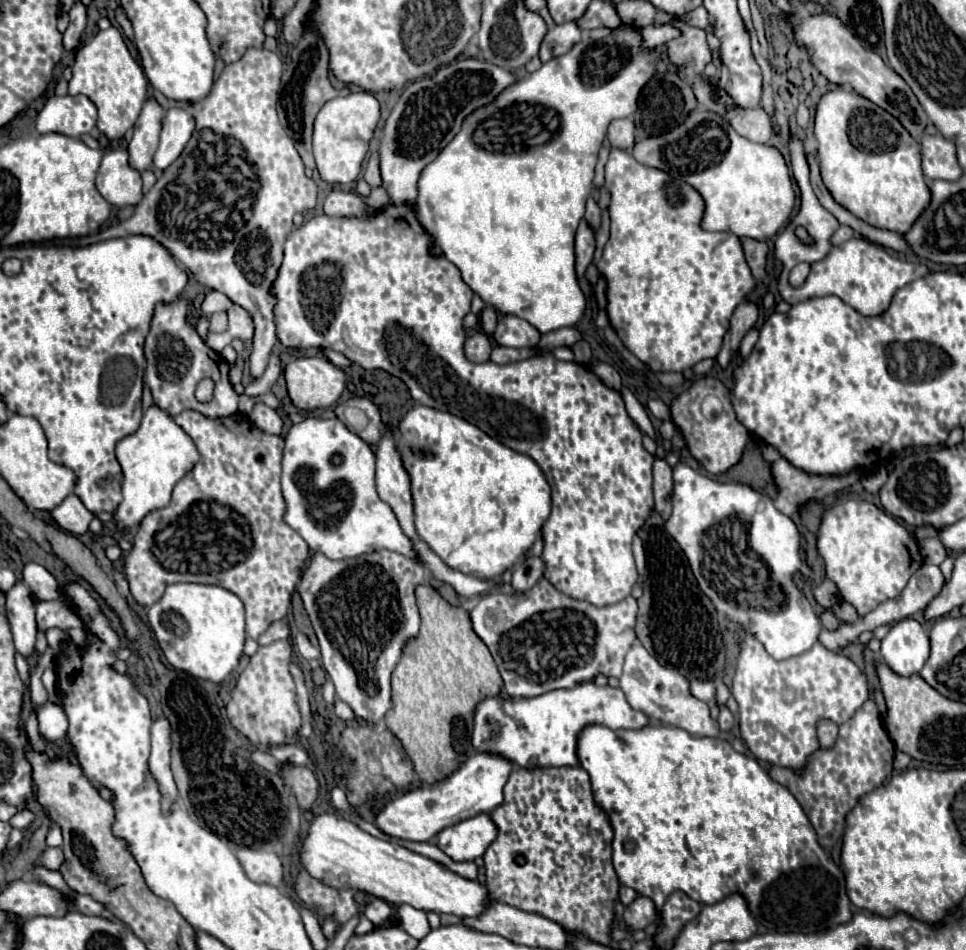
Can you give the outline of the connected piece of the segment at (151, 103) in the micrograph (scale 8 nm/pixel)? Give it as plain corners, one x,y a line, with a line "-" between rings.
151,98
145,102
145,106
135,122
127,152
129,152
129,166
133,170
137,170
139,174
149,170
153,164
153,154
157,150
163,112
165,110

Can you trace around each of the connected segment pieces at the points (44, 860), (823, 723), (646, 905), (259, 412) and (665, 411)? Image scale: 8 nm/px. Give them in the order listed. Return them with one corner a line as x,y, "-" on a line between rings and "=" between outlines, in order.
47,848
41,856
41,864
45,864
47,868
59,870
61,862
63,862
63,850
61,848
=
819,720
817,722
817,738
819,738
819,744
823,748
829,748
833,746
835,738
837,738
837,724
831,722
831,720
=
637,896
635,902
631,902
625,908
623,920
625,920
625,926
629,926
633,930
643,930
657,920
657,906
651,898
=
257,402
253,406
253,410
249,414
249,420
253,422
253,426
257,426
259,430
263,430
267,434
281,434
283,420
279,418
279,414
275,410
265,406
263,402
=
649,399
647,408
651,414
662,421
671,421
671,411
660,399

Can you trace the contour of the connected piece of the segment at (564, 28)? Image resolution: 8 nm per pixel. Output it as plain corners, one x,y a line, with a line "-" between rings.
565,22
565,24
557,24
553,26
547,36
543,38
539,56
541,62
549,62
551,58
563,56
565,52
569,52
569,48
573,48
577,42
581,40
581,30
577,28
577,24
573,22

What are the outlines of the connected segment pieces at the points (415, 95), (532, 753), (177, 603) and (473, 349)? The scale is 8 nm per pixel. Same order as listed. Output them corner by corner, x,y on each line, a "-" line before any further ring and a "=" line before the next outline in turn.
459,58
453,64
441,66
433,76
409,84
385,120
379,140
379,168
389,202
415,204
421,170
437,158
439,148
445,148
445,144
453,140
461,128
461,120
473,112
473,108
493,100
493,96
513,84
513,80
511,72
495,64
477,58
=
593,682
575,688
551,690
535,698
485,698
475,706
471,744
477,752
501,756
521,768
577,766
577,732
585,724
603,724
607,728
643,728
649,718
629,706
621,688
597,686
=
169,584
163,596
147,606
147,620
167,662
211,682
223,682
237,666
245,642
245,608
237,594
209,584
=
473,332
467,336
465,340
465,356
471,362
487,362
489,360
489,352
491,352
491,344
487,340
487,336
483,332

